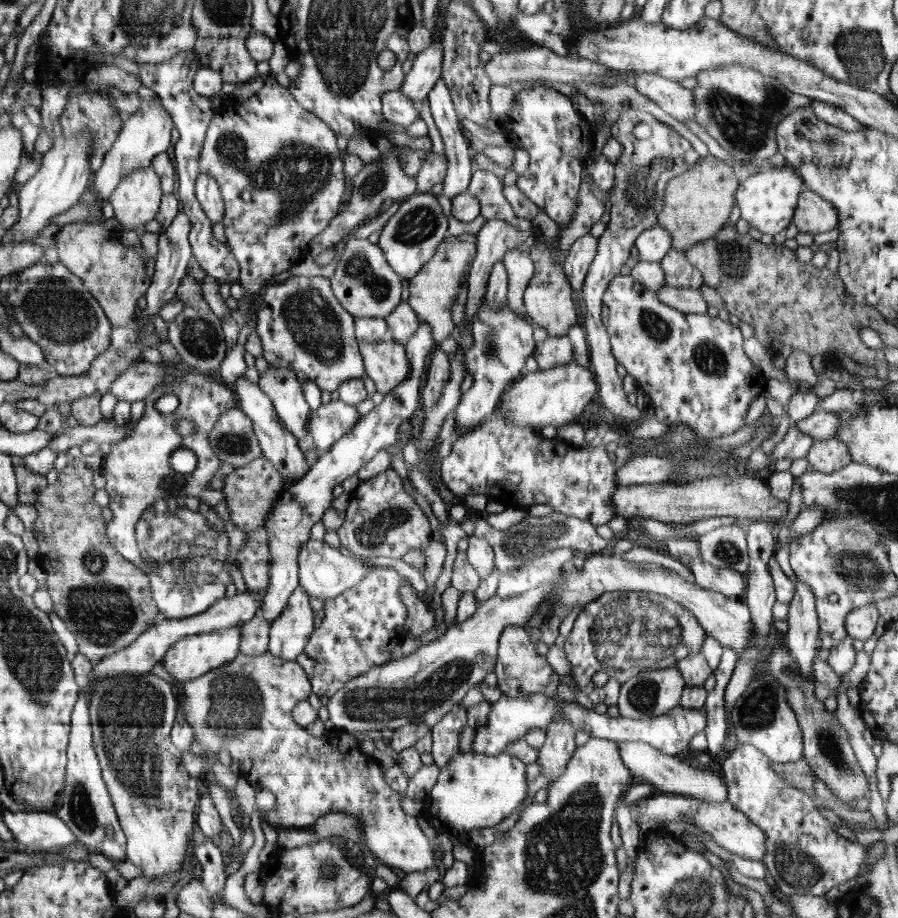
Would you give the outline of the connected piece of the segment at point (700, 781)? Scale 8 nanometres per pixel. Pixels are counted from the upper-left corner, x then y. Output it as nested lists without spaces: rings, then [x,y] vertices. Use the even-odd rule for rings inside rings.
[[[645,740],[621,742],[619,746],[623,762],[632,771],[632,775],[636,775],[640,781],[653,785],[656,792],[688,795],[696,800],[708,802],[728,801],[726,780],[724,776],[720,776],[720,770],[716,768],[708,770],[685,764],[674,756],[660,752],[651,742]]]

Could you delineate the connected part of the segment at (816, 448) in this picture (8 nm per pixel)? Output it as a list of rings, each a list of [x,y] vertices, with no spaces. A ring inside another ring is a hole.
[[[836,437],[814,441],[806,458],[814,470],[823,473],[844,468],[853,461],[847,446]]]

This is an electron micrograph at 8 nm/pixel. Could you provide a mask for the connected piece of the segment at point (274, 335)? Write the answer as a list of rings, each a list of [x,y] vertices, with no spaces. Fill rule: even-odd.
[[[291,276],[283,283],[266,288],[261,306],[255,331],[269,365],[304,372],[326,395],[336,391],[343,382],[361,379],[367,373],[362,352],[354,339],[355,315],[336,299],[330,279]]]

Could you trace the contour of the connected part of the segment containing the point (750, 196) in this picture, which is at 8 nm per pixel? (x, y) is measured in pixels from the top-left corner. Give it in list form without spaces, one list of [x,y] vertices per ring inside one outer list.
[[[774,167],[769,172],[749,176],[738,190],[735,205],[740,209],[741,218],[748,222],[751,228],[774,236],[792,224],[802,183],[804,180],[796,175],[796,170],[792,167]]]

